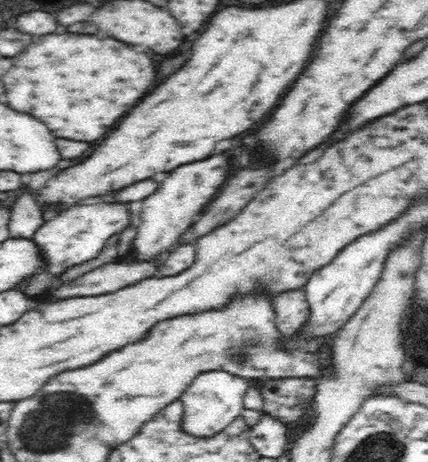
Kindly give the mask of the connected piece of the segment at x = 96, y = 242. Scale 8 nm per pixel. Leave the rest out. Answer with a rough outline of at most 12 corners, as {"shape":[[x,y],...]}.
{"shape":[[127,204],[71,205],[32,238],[53,276],[131,224]]}

